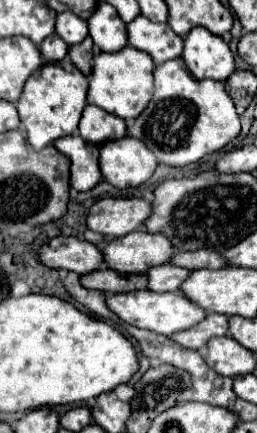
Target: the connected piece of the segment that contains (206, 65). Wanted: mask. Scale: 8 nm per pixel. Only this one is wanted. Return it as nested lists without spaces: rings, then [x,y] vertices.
[[[192,28],[184,38],[184,62],[196,78],[228,80],[234,72],[234,56],[230,46],[206,28]]]

